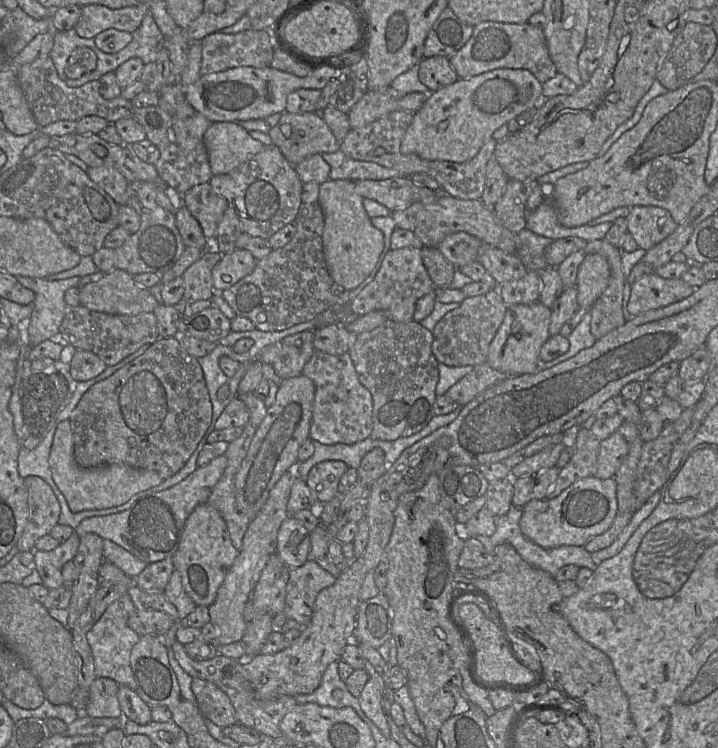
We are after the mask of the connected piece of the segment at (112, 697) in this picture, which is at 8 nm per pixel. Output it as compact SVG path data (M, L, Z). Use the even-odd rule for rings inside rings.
M96 678L88 691L85 715L92 718L123 718L117 698L119 684L111 678Z

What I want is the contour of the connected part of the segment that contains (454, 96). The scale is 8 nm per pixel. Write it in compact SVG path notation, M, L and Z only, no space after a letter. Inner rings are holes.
M499 68L471 78L459 78L453 84L431 93L413 114L413 120L402 138L400 151L402 154L416 154L425 160L467 162L477 155L498 128L531 107L539 108L542 100L542 83L526 69Z

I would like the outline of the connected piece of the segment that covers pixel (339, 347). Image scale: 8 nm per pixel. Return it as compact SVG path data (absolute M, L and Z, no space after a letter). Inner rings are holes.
M334 323L314 331L315 350L331 355L348 353L355 344L357 335L348 331L345 323Z

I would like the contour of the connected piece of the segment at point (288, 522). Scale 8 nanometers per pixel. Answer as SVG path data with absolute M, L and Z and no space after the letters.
M289 515L281 524L277 536L276 555L291 569L309 560L310 532Z

